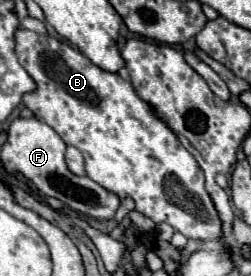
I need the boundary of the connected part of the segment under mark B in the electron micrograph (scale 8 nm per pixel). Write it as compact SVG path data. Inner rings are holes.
M16 29L16 57L20 65L30 73L36 81L38 89L24 95L24 105L36 115L38 121L50 125L66 145L80 149L86 161L86 175L100 183L104 189L116 193L120 199L130 195L136 201L136 211L144 213L152 221L170 223L176 231L180 231L188 239L220 239L222 223L216 215L216 207L204 187L204 173L196 159L182 147L176 135L162 123L144 103L130 81L120 75L102 71L92 65L80 51L70 47L66 41L60 41L50 35L36 35L28 29Z

